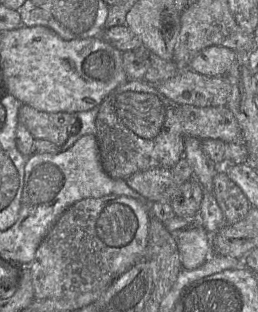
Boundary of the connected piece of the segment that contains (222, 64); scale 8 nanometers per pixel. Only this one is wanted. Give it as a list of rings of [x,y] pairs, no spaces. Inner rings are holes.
[[[209,46],[192,58],[189,68],[206,76],[225,76],[236,56],[237,53],[230,48]]]

